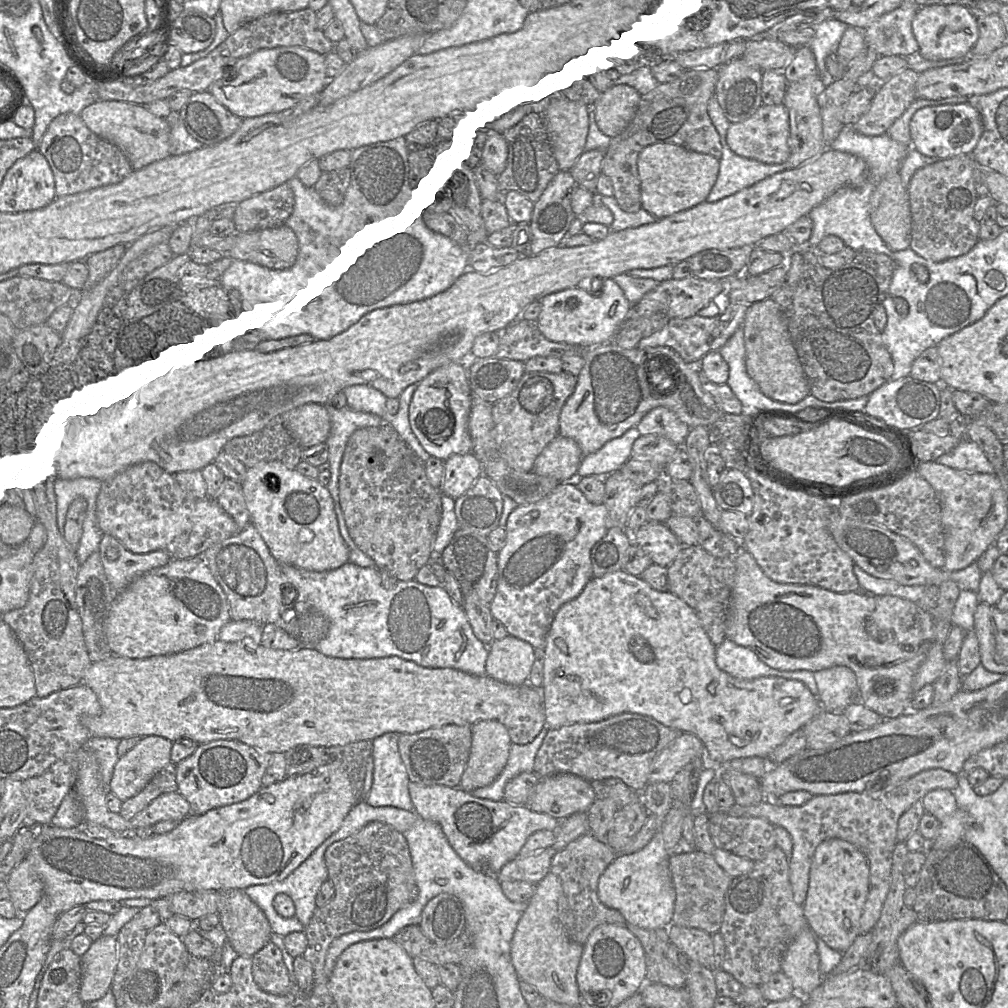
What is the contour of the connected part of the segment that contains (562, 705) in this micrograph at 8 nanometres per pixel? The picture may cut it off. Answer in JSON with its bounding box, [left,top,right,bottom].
[543,570,823,768]

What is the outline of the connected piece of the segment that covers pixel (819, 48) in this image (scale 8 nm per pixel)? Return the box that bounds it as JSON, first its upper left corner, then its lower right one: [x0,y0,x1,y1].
[808,18,848,86]

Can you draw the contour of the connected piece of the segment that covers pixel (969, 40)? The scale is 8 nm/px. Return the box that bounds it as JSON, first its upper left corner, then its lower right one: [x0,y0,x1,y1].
[912,4,979,61]

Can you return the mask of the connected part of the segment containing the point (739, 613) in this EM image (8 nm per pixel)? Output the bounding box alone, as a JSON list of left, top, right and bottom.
[725,549,935,720]

